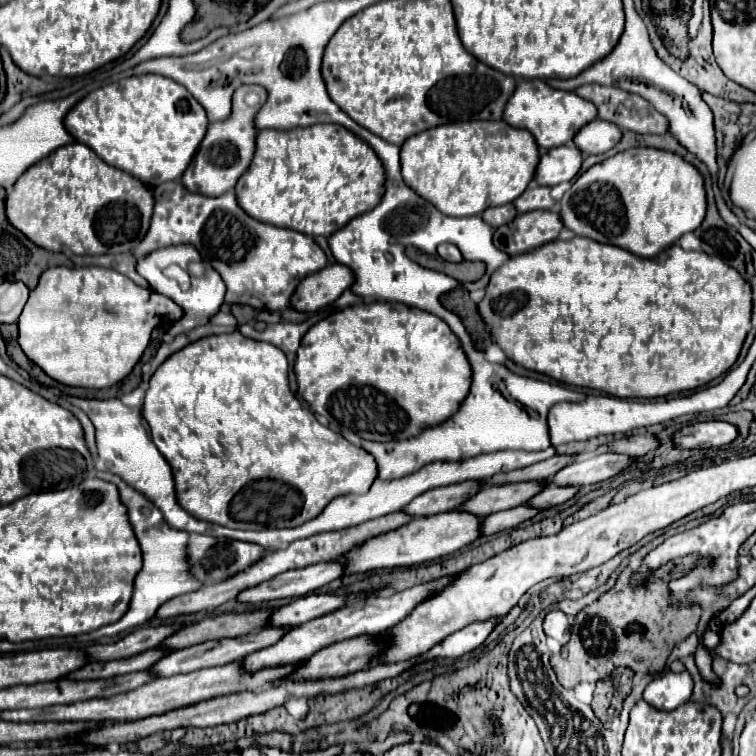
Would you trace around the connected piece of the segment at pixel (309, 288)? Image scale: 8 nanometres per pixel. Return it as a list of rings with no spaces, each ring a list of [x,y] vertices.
[[[330,264],[300,282],[292,296],[292,306],[300,312],[316,312],[338,300],[354,284],[352,270],[344,264]]]

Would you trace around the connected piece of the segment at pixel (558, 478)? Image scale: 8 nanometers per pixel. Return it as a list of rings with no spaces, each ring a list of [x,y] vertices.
[[[606,452],[606,454],[598,454],[594,458],[588,460],[580,460],[580,462],[572,462],[570,466],[562,468],[558,474],[554,474],[554,478],[548,478],[548,484],[558,484],[558,486],[584,486],[584,484],[596,484],[602,480],[608,480],[616,474],[620,474],[622,470],[626,470],[630,464],[634,462],[634,458],[628,458],[626,454],[616,454],[616,452]]]

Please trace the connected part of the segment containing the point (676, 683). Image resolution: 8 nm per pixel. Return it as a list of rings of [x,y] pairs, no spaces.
[[[668,672],[652,680],[644,690],[644,700],[656,710],[676,710],[686,704],[692,694],[692,678],[688,672]]]

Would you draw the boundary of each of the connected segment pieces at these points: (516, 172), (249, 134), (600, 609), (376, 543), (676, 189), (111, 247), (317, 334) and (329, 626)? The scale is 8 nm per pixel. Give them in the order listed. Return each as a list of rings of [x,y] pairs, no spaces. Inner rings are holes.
[[[460,122],[446,124],[416,134],[416,138],[408,138],[400,148],[402,158],[402,176],[414,192],[418,192],[424,200],[432,202],[446,216],[476,216],[486,208],[494,208],[500,204],[514,202],[534,178],[536,166],[540,162],[538,146],[528,130],[512,128],[506,122]]]
[[[240,86],[234,92],[230,116],[222,122],[214,122],[208,126],[208,132],[206,132],[192,164],[184,172],[182,182],[190,192],[198,192],[204,196],[220,196],[220,194],[226,194],[228,190],[234,190],[238,178],[252,164],[252,158],[256,152],[256,134],[258,134],[254,118],[264,102],[266,102],[266,90],[262,86]],[[250,92],[258,94],[258,104],[254,104],[254,106],[250,106],[246,102],[246,96]]]
[[[624,568],[616,580],[616,586],[602,594],[594,604],[586,606],[576,618],[572,626],[570,642],[550,658],[550,664],[558,676],[558,682],[564,688],[574,688],[580,682],[608,680],[614,668],[624,666],[642,674],[660,674],[666,666],[666,660],[674,646],[696,632],[696,624],[700,620],[702,610],[692,608],[670,608],[682,596],[670,596],[666,580],[658,574],[652,574],[646,590],[632,588],[630,584],[630,568]],[[640,624],[642,632],[632,632],[632,626]]]
[[[454,510],[454,512],[442,512],[434,516],[424,518],[412,518],[410,524],[392,530],[388,534],[378,534],[376,538],[370,538],[360,546],[358,550],[352,550],[344,554],[346,558],[346,574],[354,572],[368,572],[378,568],[396,568],[396,566],[414,566],[422,562],[430,562],[442,556],[448,556],[462,546],[472,544],[476,538],[480,538],[480,522],[484,516],[476,516],[470,512]]]
[[[630,148],[578,176],[560,204],[562,222],[576,236],[652,258],[700,226],[706,188],[700,170],[682,156],[658,148]]]
[[[74,142],[26,170],[6,198],[6,216],[34,244],[80,256],[132,252],[148,232],[154,210],[152,188],[112,168],[86,144]]]
[[[400,302],[358,304],[330,314],[314,324],[302,338],[296,358],[298,392],[328,420],[328,428],[354,432],[364,440],[406,440],[424,428],[438,426],[458,412],[472,386],[472,366],[448,324],[426,310]]]
[[[450,574],[450,576],[442,576],[436,580],[430,580],[426,584],[416,584],[408,590],[402,592],[392,592],[392,594],[380,594],[380,596],[368,596],[364,600],[356,600],[346,604],[340,610],[334,610],[326,616],[320,616],[316,620],[306,622],[304,626],[296,626],[292,628],[282,640],[278,640],[274,646],[268,646],[264,650],[258,650],[250,656],[246,656],[242,660],[242,664],[248,670],[260,670],[260,668],[268,668],[268,666],[278,666],[278,664],[290,664],[290,662],[300,662],[310,658],[316,650],[322,650],[334,642],[346,640],[346,638],[354,638],[360,634],[380,634],[386,628],[396,626],[396,622],[402,622],[412,610],[414,606],[418,606],[420,602],[432,598],[432,594],[438,594],[440,590],[444,590],[444,586],[450,586],[456,580],[458,574]]]

